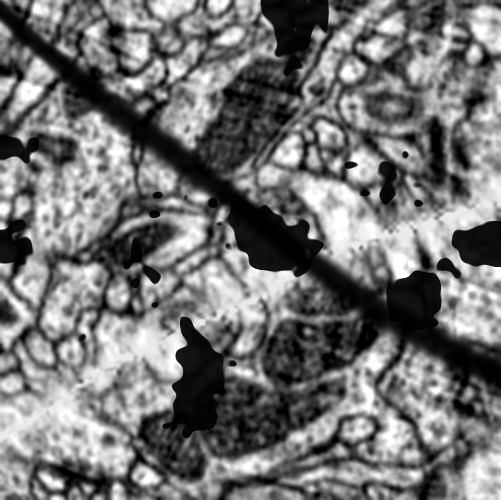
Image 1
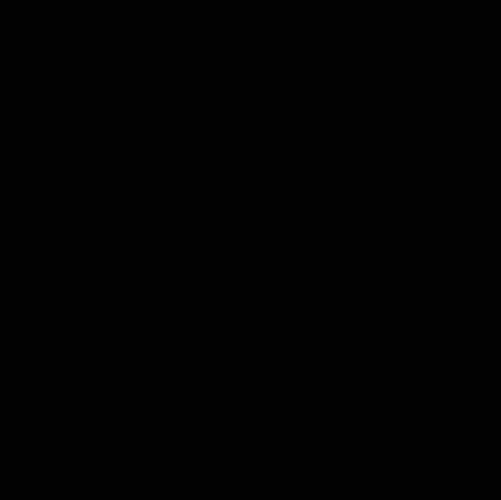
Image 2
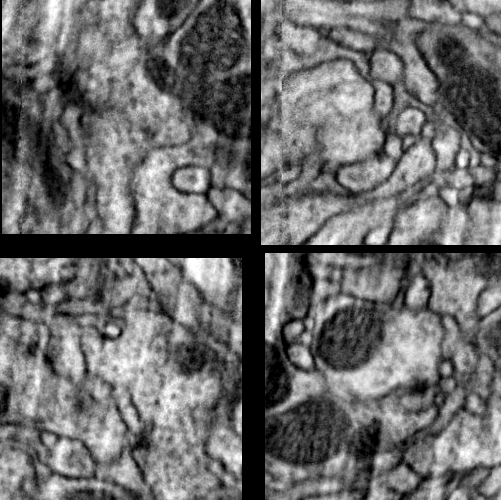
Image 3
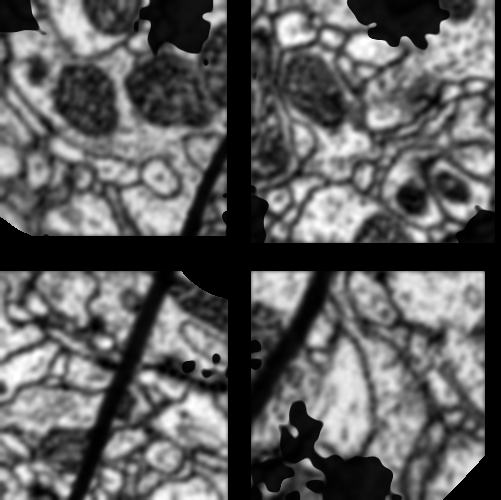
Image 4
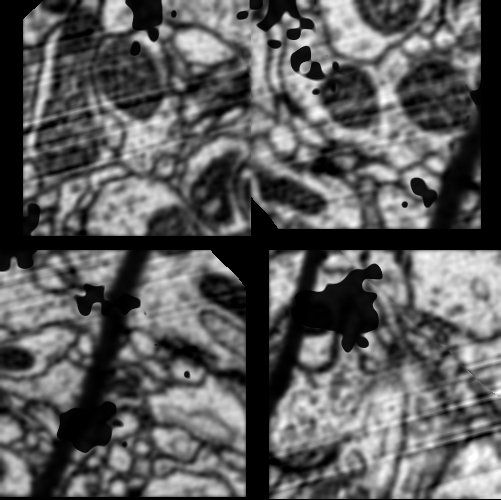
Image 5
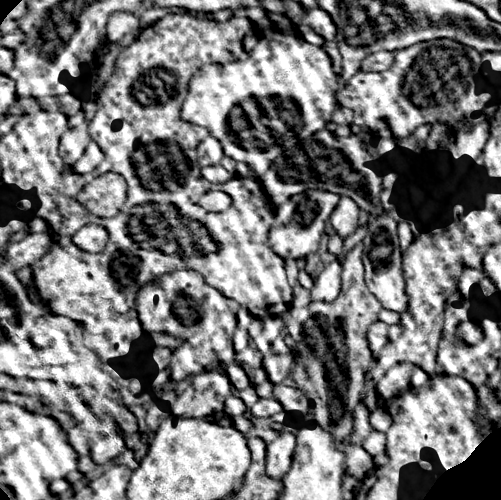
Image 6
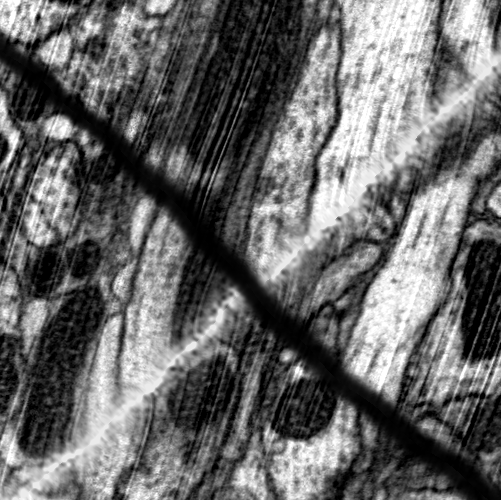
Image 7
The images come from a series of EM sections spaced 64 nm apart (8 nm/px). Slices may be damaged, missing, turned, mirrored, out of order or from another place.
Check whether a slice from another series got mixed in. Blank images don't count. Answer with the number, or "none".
7

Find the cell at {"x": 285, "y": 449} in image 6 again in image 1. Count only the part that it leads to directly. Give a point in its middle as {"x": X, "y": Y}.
{"x": 354, "y": 70}

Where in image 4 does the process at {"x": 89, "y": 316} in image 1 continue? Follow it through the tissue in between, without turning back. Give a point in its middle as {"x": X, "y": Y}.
{"x": 303, "y": 186}

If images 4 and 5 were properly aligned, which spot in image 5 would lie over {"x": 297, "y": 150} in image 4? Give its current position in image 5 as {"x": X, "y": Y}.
{"x": 105, "y": 139}

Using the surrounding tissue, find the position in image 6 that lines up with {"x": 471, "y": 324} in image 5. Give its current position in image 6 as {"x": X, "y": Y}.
{"x": 149, "y": 479}

